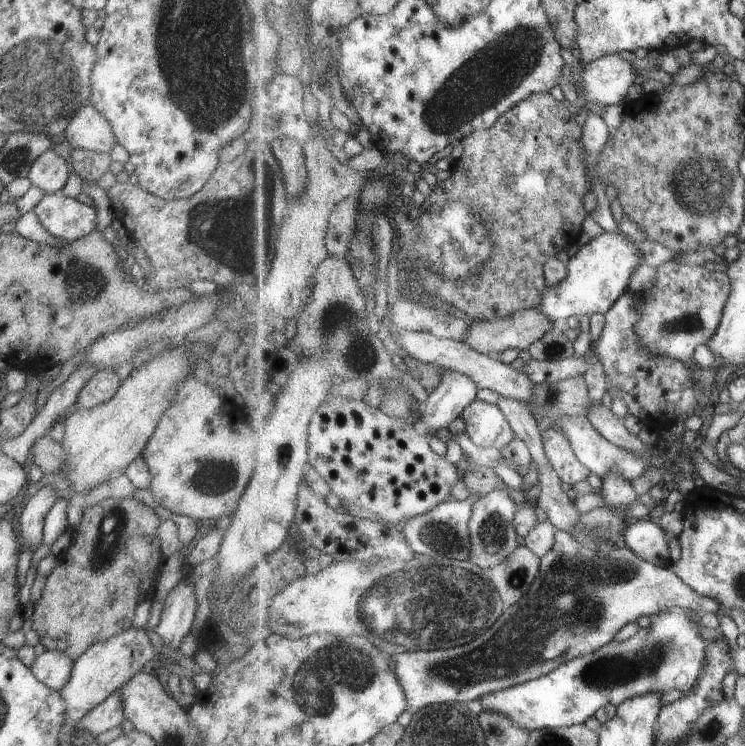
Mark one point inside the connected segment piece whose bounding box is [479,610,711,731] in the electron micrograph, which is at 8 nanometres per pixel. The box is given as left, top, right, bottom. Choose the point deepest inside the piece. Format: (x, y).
(669, 655)

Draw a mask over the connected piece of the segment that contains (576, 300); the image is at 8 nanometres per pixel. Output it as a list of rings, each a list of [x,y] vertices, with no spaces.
[[[606,231],[582,246],[570,259],[570,274],[556,288],[547,287],[546,296],[539,308],[542,308],[552,322],[564,323],[567,318],[589,316],[606,316],[609,310],[630,291],[630,276],[642,265],[642,254],[631,236],[624,232]]]

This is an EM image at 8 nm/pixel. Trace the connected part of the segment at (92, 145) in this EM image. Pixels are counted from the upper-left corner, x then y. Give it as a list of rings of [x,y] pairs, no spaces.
[[[92,103],[82,106],[66,126],[63,138],[73,149],[108,154],[117,144],[117,138],[112,125],[94,108]]]

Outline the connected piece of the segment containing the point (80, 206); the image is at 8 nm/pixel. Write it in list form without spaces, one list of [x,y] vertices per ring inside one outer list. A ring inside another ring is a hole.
[[[62,192],[44,195],[32,210],[52,236],[67,242],[80,240],[98,228],[96,207],[65,197]]]

